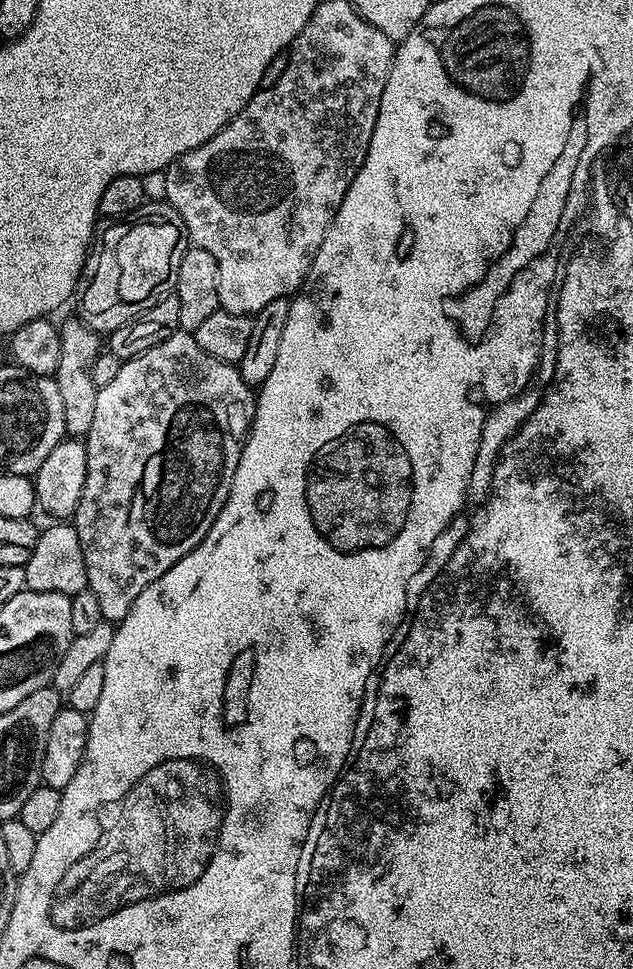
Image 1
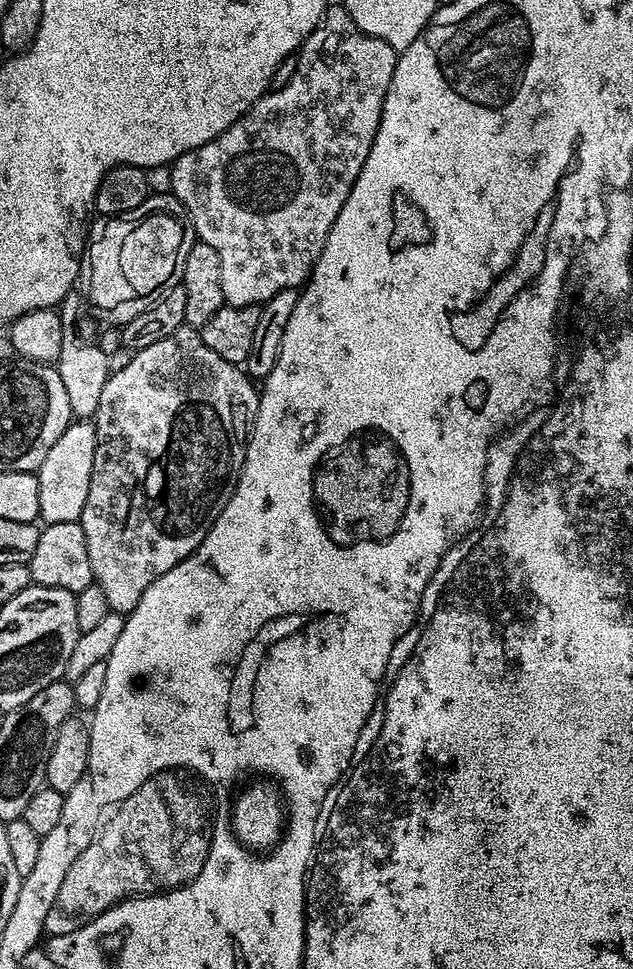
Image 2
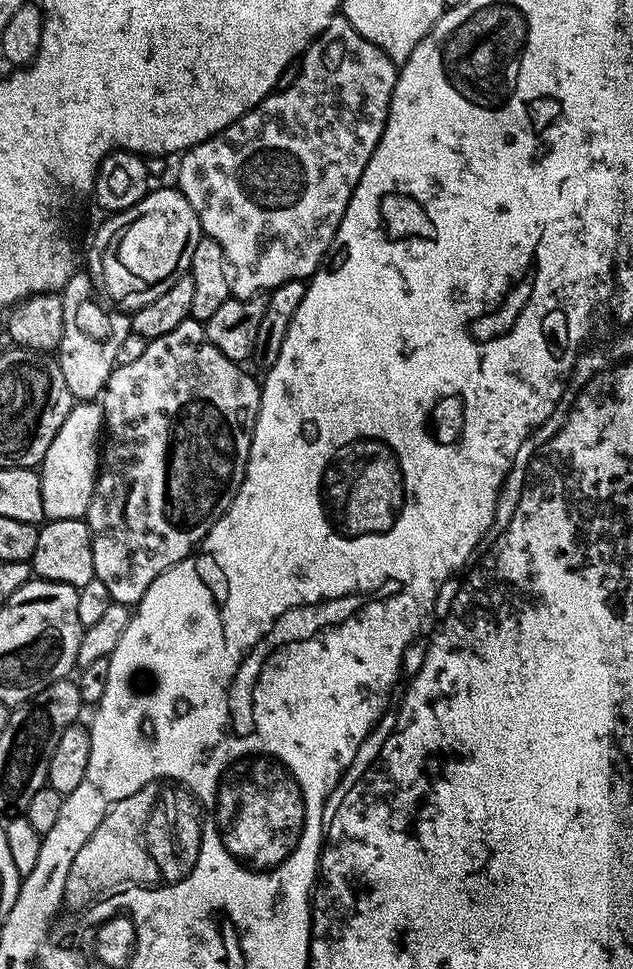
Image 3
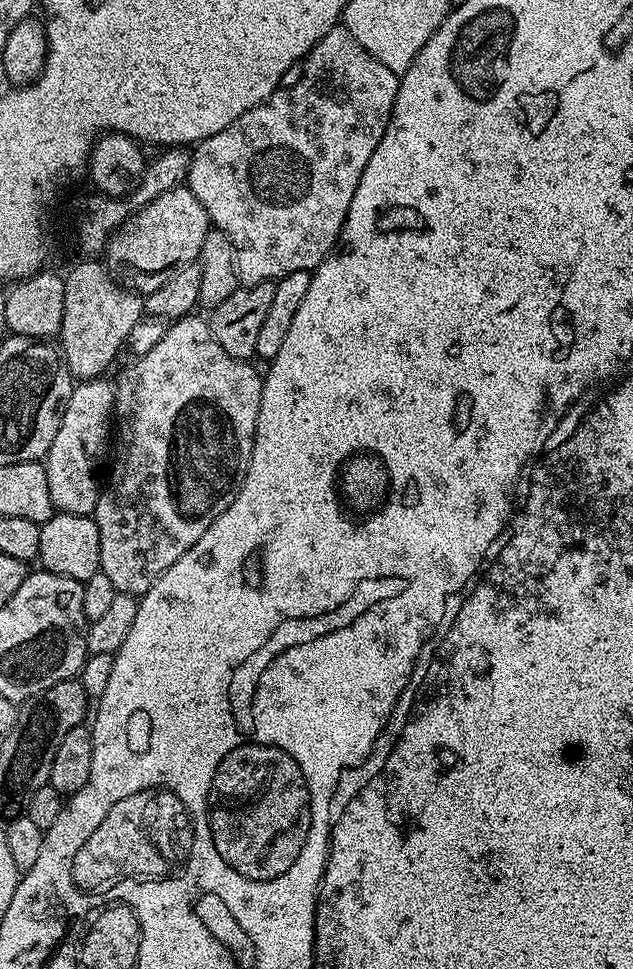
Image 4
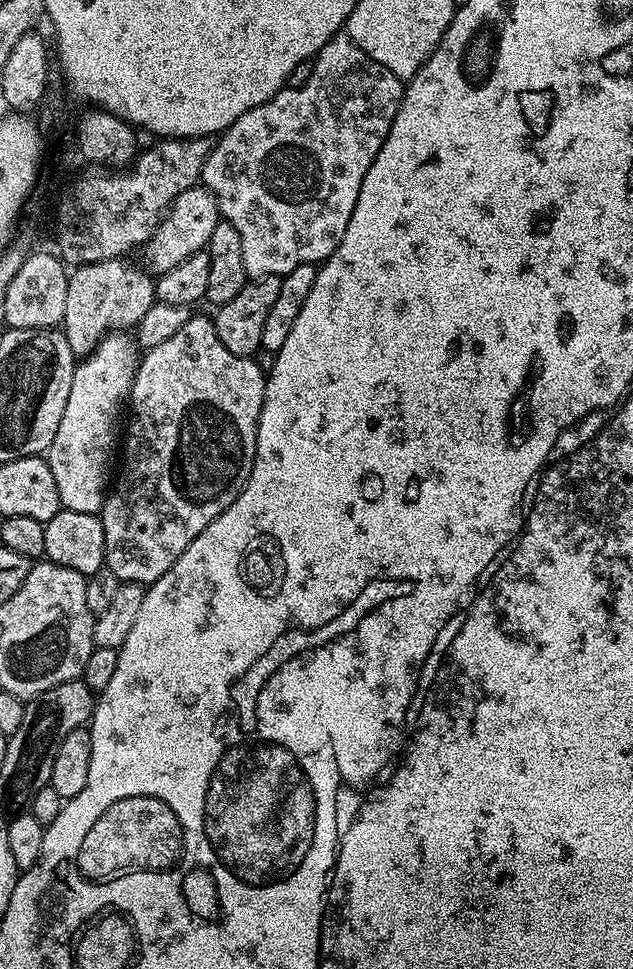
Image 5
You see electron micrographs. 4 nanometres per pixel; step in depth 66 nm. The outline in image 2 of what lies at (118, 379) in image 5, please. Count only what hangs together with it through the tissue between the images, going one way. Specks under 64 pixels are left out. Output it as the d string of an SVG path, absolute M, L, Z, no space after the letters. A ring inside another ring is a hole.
M73 422L69 424L67 430L62 434L62 438L58 438L58 442L54 442L54 446L50 446L50 454L46 454L46 458L42 458L42 466L36 472L38 478L38 510L40 511L40 520L44 524L53 524L54 522L77 522L82 514L82 506L86 506L86 494L90 494L90 474L94 470L94 446L96 445L96 426L92 422Z

